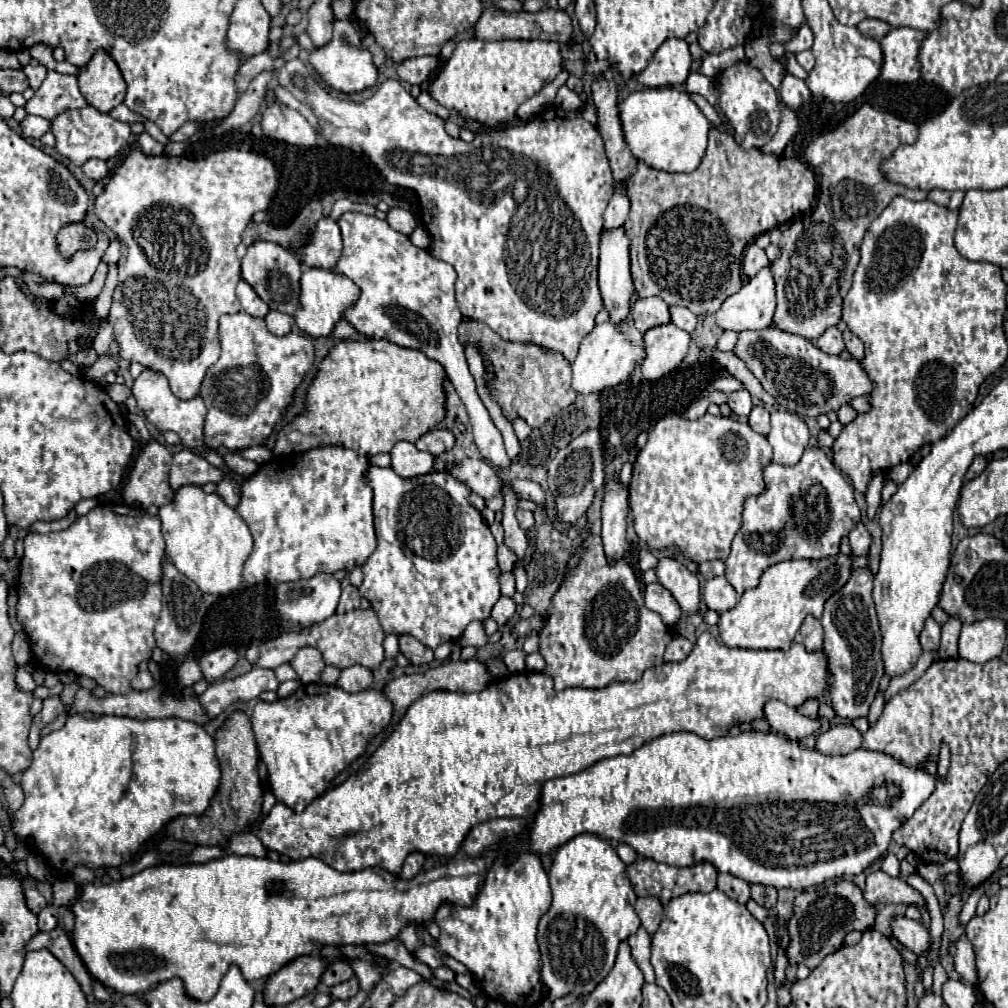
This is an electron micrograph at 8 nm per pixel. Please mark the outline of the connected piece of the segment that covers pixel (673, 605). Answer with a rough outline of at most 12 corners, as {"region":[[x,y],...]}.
{"region":[[660,583],[646,585],[644,603],[664,625],[680,621],[682,609]]}

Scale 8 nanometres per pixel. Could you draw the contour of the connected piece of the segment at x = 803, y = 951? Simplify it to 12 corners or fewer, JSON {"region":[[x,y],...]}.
{"region":[[852,881],[808,887],[788,921],[788,961],[813,970],[876,907]]}

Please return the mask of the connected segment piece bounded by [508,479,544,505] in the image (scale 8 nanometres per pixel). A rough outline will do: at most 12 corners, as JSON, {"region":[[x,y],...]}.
{"region":[[512,479],[520,499],[544,505],[544,491],[534,481]]}

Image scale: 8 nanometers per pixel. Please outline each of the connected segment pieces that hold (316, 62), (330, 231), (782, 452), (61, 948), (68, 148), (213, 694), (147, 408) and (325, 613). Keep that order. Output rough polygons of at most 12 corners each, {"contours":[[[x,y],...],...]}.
{"contours":[[[334,21],[328,45],[310,53],[340,93],[376,85],[378,71],[350,21]],[[322,217],[300,261],[336,267],[342,237],[336,219]],[[772,413],[772,463],[794,465],[810,433],[796,413]],[[60,927],[38,933],[28,951],[46,947],[78,979],[90,1001],[92,977]],[[88,105],[52,121],[56,151],[80,167],[110,159],[130,125]],[[254,667],[236,679],[208,685],[196,695],[208,719],[232,701],[276,691],[272,669]],[[144,369],[136,405],[158,431],[204,447],[206,405],[178,399],[162,373]],[[334,575],[280,583],[282,621],[310,627],[336,611]]]}

